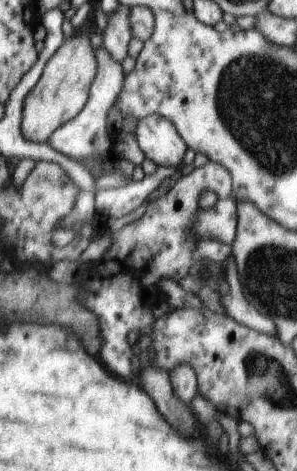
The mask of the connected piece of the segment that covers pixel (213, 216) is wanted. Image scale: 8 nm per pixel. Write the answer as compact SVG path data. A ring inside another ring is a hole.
M231 196L219 198L209 210L199 215L195 233L198 240L209 238L212 242L232 245L237 238L237 202Z

